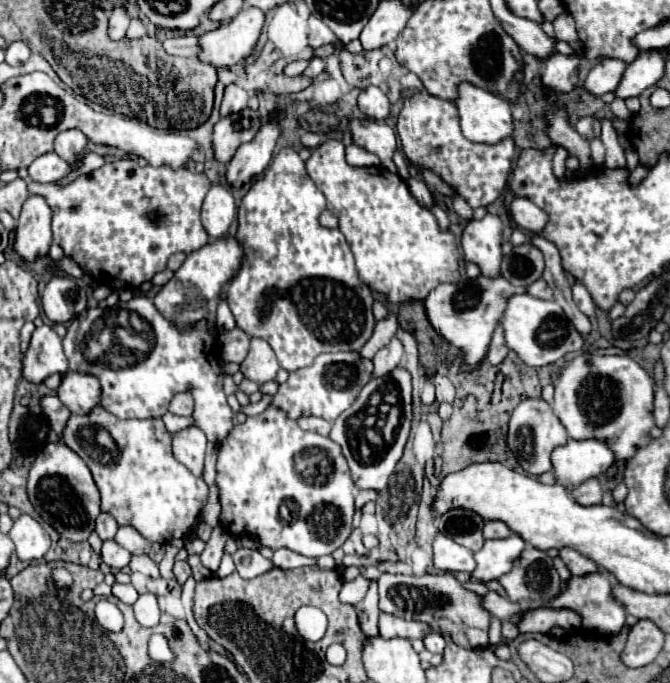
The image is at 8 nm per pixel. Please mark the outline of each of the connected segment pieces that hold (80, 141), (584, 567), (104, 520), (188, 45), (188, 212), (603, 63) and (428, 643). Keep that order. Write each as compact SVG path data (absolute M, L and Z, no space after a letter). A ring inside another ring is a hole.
M67 129L67 133L59 133L59 137L55 137L55 141L53 141L55 153L69 163L75 161L77 151L85 149L85 145L87 145L87 137L83 137L83 133L79 133L79 129Z
M561 549L559 551L559 557L569 567L571 575L587 575L587 573L597 573L599 571L599 567L591 559L583 557L575 549Z
M101 513L101 515L97 517L97 527L95 527L95 531L97 531L97 535L101 537L101 541L113 539L115 533L117 533L117 529L119 529L119 525L115 523L115 519L113 519L109 513Z
M181 35L181 37L169 37L163 41L163 49L171 55L181 55L181 57L191 57L193 53L199 51L197 47L197 37L195 35Z
M117 159L95 169L91 175L79 175L69 185L59 183L31 183L29 193L41 195L53 211L53 241L71 257L93 281L109 289L135 289L159 271L167 269L167 259L173 253L193 253L209 243L209 235L201 225L201 203L211 187L205 173L191 173L189 169L139 167L133 159Z
M605 57L605 59L597 61L597 65L587 75L585 89L593 95L605 95L609 91L615 91L621 77L623 77L625 67L627 67L627 63L619 61L619 59Z
M429 633L425 639L423 639L425 647L431 651L431 653L443 653L445 649L445 639L439 635L439 633Z

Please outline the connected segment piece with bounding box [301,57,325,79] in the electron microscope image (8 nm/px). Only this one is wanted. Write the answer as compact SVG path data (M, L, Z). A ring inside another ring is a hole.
M315 57L315 59L311 59L311 61L309 61L309 67L307 67L307 69L301 73L301 77L315 79L315 77L317 77L317 75L319 75L323 69L325 69L325 63L323 63L323 59L317 59L317 57Z

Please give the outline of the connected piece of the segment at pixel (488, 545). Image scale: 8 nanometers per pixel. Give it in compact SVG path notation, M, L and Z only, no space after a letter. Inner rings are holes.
M515 533L507 539L485 541L485 545L475 553L477 567L471 575L483 583L499 579L503 573L511 569L513 561L519 557L523 547L525 547L523 539Z

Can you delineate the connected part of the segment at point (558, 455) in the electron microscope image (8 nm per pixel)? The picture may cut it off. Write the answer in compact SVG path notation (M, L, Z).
M569 439L551 455L553 473L559 485L575 487L591 477L599 477L613 463L613 451L605 441Z

